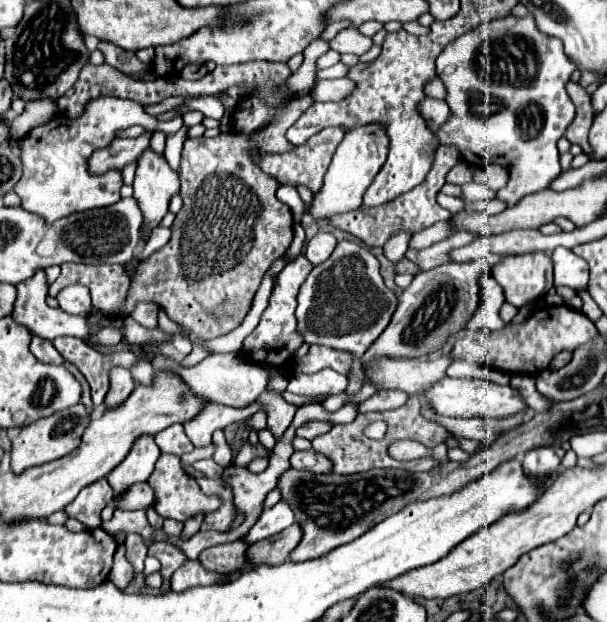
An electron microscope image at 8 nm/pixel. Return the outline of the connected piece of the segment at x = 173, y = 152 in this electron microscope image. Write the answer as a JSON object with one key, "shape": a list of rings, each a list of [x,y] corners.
{"shape":[[[182,127],[176,135],[172,135],[172,137],[166,139],[164,155],[166,155],[166,159],[168,159],[168,165],[170,165],[174,171],[180,169],[180,151],[182,151],[184,139],[186,139],[186,127]]]}

